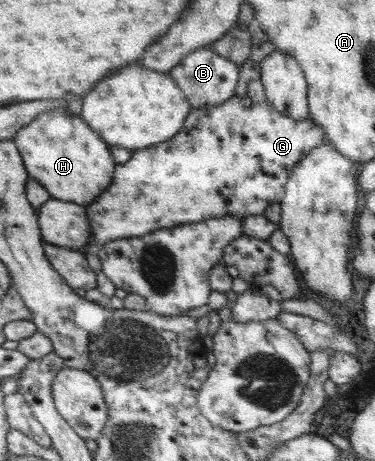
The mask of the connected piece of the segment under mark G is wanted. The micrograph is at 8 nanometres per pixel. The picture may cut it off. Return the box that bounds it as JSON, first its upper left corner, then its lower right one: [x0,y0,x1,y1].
[86,95,327,250]

